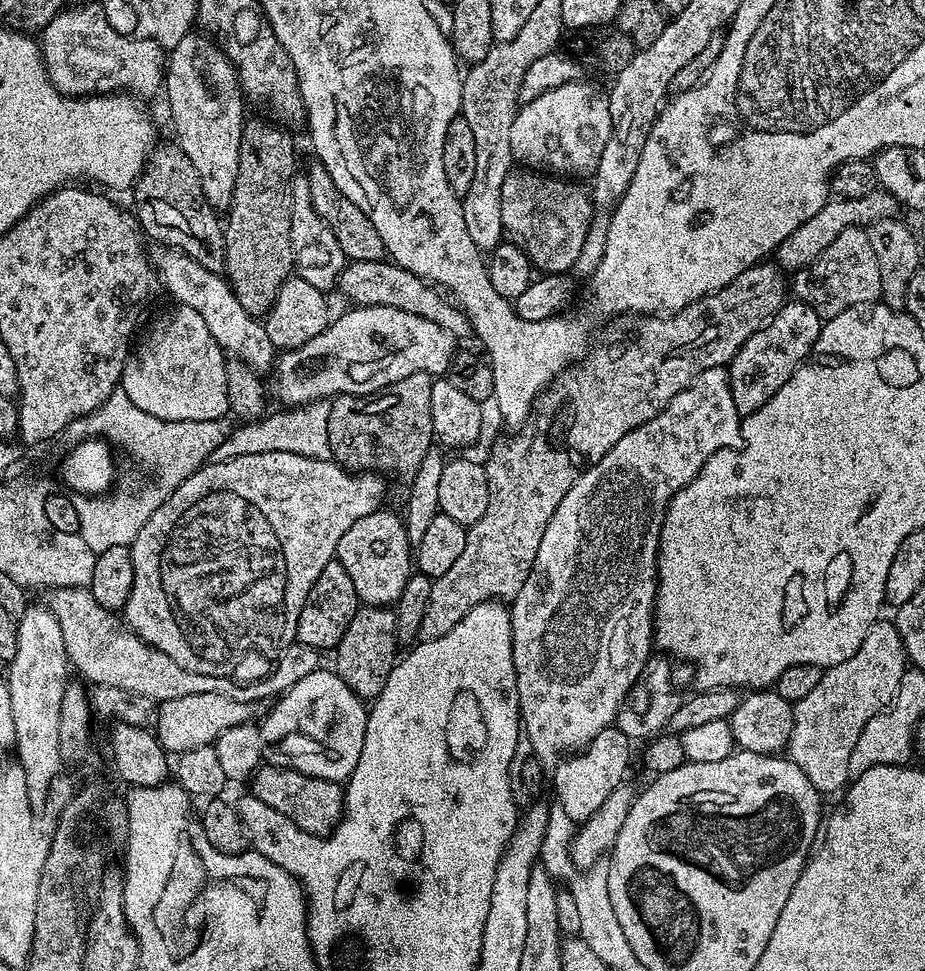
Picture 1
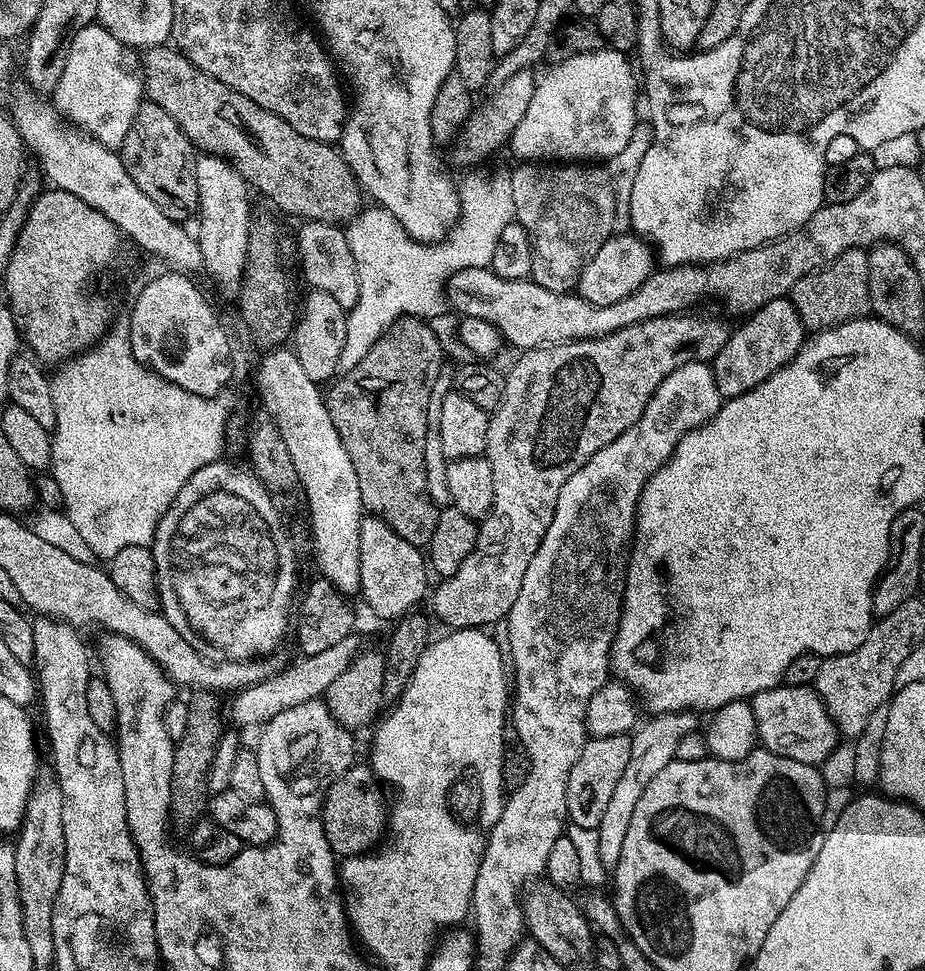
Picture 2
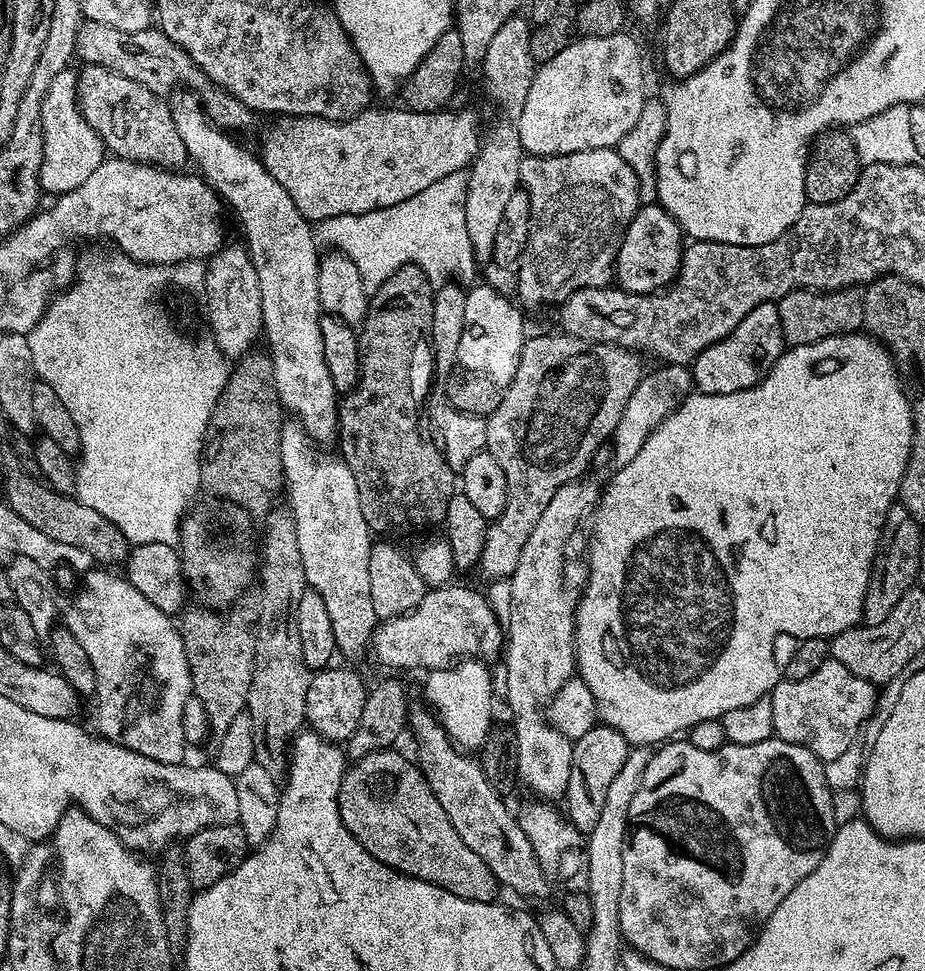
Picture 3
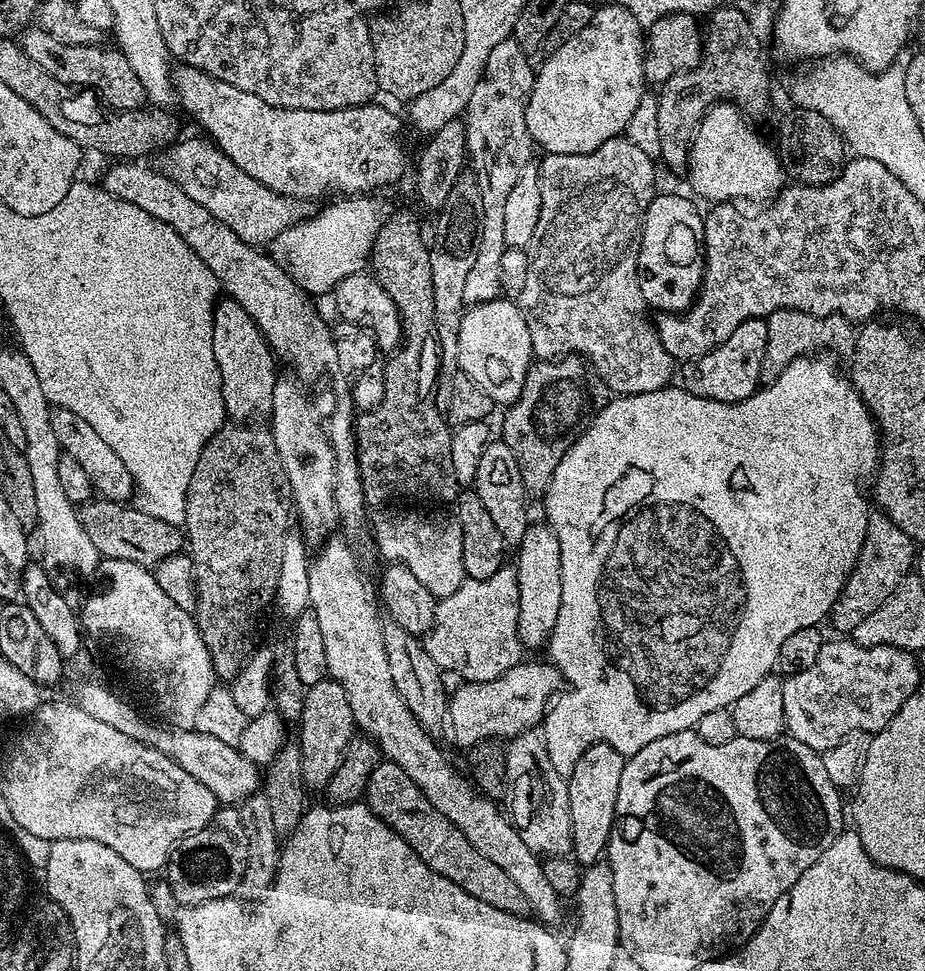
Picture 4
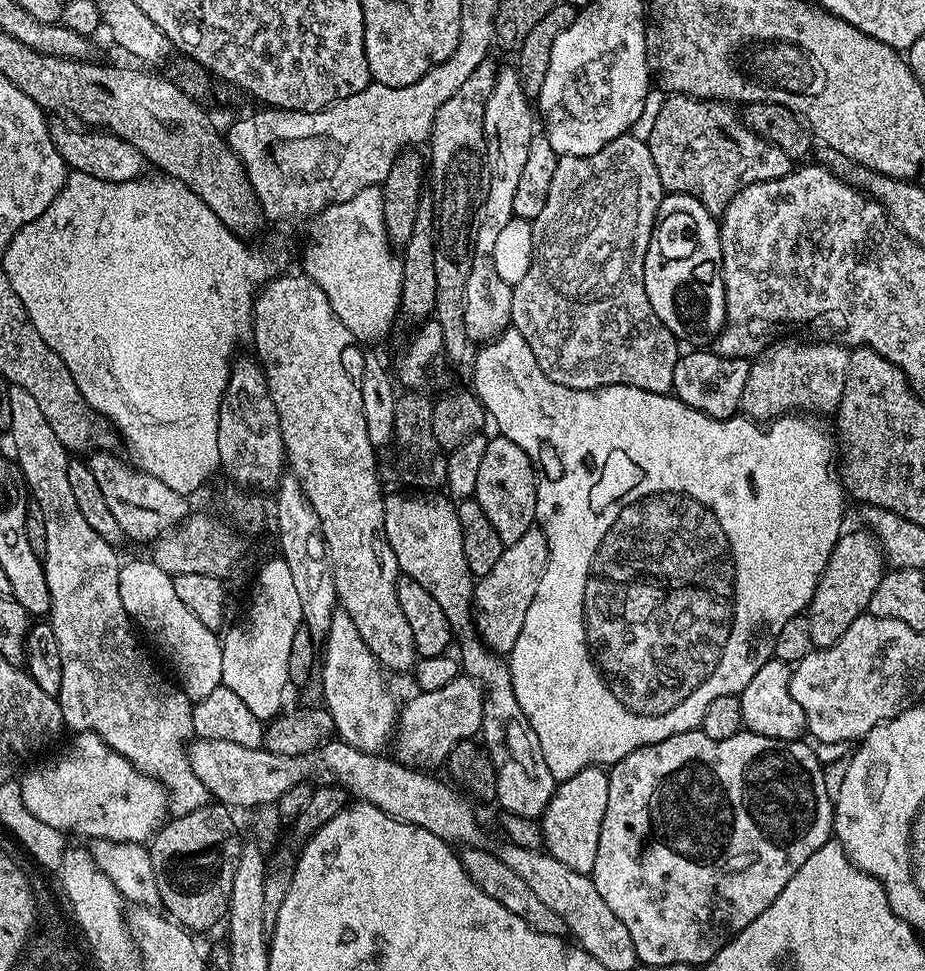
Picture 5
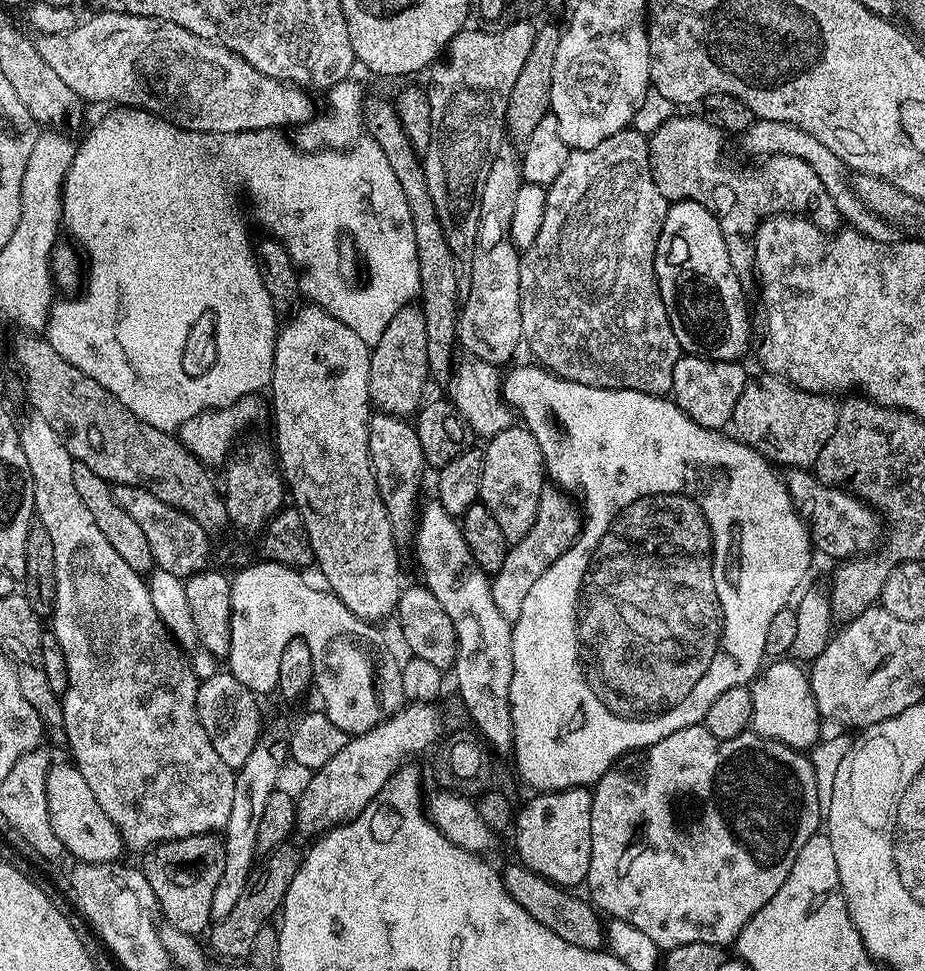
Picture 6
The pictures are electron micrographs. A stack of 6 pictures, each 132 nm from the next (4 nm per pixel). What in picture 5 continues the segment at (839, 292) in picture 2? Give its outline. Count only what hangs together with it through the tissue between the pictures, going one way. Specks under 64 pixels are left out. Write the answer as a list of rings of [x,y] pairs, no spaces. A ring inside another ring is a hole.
[[[804,340],[773,343],[748,365],[740,412],[749,420],[767,422],[789,414],[835,413],[846,382],[849,349],[839,342],[807,344]]]

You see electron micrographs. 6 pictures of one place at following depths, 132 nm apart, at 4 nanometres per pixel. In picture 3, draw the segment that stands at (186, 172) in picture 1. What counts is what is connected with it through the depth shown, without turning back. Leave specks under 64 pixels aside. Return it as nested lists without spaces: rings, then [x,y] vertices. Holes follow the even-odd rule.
[[[84,64],[76,81],[76,102],[86,122],[100,135],[105,149],[112,156],[121,156],[124,160],[137,160],[139,164],[154,164],[157,168],[176,170],[180,163],[188,160],[188,151],[178,135],[178,126],[174,126],[172,109],[169,101],[163,96],[155,96],[142,82],[134,82],[134,78],[126,78],[122,74],[114,74],[114,70],[106,70],[102,66]]]

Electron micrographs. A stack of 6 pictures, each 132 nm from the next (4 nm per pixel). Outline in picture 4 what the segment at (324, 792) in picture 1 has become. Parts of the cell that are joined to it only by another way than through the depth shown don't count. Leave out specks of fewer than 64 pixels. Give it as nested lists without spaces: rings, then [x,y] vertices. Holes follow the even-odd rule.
[[[389,760],[380,763],[368,779],[366,803],[379,820],[391,826],[412,847],[414,854],[418,854],[418,858],[422,858],[430,870],[442,874],[442,878],[450,878],[450,882],[462,886],[466,894],[478,898],[478,902],[494,906],[494,910],[506,910],[506,914],[515,916],[529,915],[528,903],[522,890],[518,890],[518,885],[500,867],[494,866],[490,858],[478,854],[478,850],[466,842],[466,834],[462,834],[462,830],[458,830],[450,818],[430,806],[426,794],[414,786],[406,770]]]

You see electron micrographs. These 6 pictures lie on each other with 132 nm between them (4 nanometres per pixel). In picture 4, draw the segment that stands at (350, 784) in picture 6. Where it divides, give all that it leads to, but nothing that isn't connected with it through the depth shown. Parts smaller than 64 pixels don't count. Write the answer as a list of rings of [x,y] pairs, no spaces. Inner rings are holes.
[[[521,662],[490,682],[461,683],[448,697],[446,732],[452,735],[453,742],[461,750],[467,750],[480,740],[511,738],[535,729],[543,721],[550,701],[562,688],[560,673],[550,662],[543,663]]]

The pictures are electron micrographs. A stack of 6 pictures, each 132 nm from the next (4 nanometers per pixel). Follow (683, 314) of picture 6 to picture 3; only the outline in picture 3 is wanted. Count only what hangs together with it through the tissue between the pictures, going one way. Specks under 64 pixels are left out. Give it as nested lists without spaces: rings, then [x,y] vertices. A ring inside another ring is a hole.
[[[645,203],[634,214],[628,228],[620,238],[620,249],[615,264],[615,283],[628,292],[658,292],[668,287],[680,273],[680,260],[684,257],[686,237],[680,230],[680,224],[659,203]]]

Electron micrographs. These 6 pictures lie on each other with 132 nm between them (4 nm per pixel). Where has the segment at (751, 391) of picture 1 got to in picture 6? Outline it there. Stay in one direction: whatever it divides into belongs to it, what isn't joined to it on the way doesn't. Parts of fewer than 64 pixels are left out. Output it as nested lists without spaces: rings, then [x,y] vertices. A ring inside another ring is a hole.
[[[681,355],[674,368],[671,399],[698,426],[724,430],[731,425],[734,406],[750,379],[750,373],[743,368],[743,363],[710,360],[706,357]]]

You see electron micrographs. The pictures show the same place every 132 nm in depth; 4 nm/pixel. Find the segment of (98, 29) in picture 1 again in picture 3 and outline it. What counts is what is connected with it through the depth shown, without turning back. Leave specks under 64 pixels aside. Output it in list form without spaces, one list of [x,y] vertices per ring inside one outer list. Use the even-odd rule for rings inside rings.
[[[72,78],[55,80],[50,86],[42,110],[44,131],[44,161],[40,167],[40,187],[45,193],[59,194],[82,186],[106,158],[100,135],[86,122],[76,102],[76,81]]]

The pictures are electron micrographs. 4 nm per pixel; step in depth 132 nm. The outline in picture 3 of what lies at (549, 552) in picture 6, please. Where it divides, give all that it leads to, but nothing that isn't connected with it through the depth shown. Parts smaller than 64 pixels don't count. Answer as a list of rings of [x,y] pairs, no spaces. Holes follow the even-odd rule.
[[[449,582],[425,591],[422,602],[418,602],[418,606],[414,610],[377,623],[370,641],[370,652],[371,655],[376,655],[378,663],[385,664],[388,668],[435,670],[447,668],[461,658],[492,662],[496,655],[497,659],[505,651],[506,628],[501,617],[500,620],[496,617],[491,602],[482,593],[475,592],[472,588],[463,588],[462,585],[456,583]]]

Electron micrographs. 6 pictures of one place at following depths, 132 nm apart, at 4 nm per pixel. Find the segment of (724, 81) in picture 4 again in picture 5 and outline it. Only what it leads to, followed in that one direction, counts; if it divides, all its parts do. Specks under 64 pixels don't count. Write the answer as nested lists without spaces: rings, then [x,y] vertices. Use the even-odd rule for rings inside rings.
[[[672,94],[665,99],[646,141],[650,158],[654,158],[654,170],[658,170],[658,178],[665,193],[693,196],[695,200],[702,202],[702,206],[706,206],[706,210],[726,210],[734,194],[738,194],[746,186],[754,182],[777,180],[782,175],[780,147],[750,131],[744,124],[741,113],[732,108],[735,107],[731,103],[722,100],[697,100],[695,96]]]

